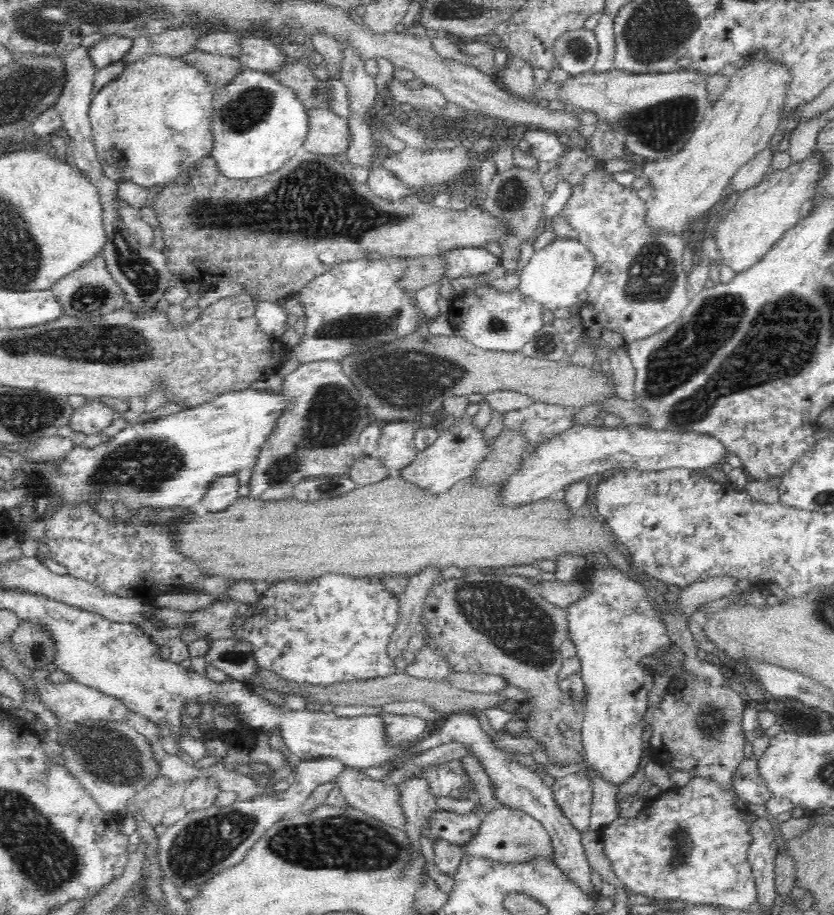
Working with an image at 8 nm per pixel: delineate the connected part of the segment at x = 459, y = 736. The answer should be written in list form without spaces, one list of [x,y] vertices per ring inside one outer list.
[[[468,713],[449,715],[441,730],[436,733],[432,732],[428,738],[419,739],[414,743],[414,748],[410,750],[410,754],[412,754],[410,757],[423,753],[433,746],[450,742],[451,740],[470,745],[470,754],[480,760],[489,776],[491,786],[495,786],[495,797],[502,805],[516,810],[523,810],[544,825],[544,828],[551,836],[554,861],[556,861],[557,866],[560,866],[564,874],[571,880],[574,880],[581,889],[585,891],[594,890],[591,882],[592,868],[584,854],[584,847],[580,843],[580,833],[573,828],[560,808],[556,806],[554,797],[552,796],[552,789],[544,785],[542,778],[540,778],[536,771],[530,770],[530,768],[515,760],[512,754],[500,750],[491,741],[492,738],[480,727],[476,715]]]

